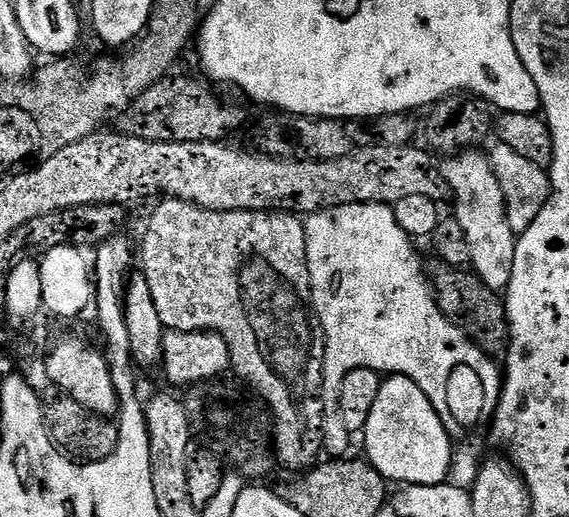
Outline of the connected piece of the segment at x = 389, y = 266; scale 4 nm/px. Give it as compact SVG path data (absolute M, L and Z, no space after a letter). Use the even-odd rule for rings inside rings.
M357 202L351 206L335 206L329 211L329 214L330 226L313 226L313 224L310 224L306 227L306 263L308 264L308 276L310 277L310 301L314 317L318 325L321 326L322 334L326 338L326 355L322 365L322 401L326 404L324 450L327 455L342 456L349 451L346 449L349 448L350 442L352 442L351 435L347 434L344 428L344 420L338 411L340 384L344 382L344 376L348 376L348 372L352 372L356 368L368 368L369 370L377 370L383 376L393 376L400 370L410 370L410 374L418 374L418 378L426 378L428 400L437 408L438 414L446 414L448 376L452 376L452 372L456 368L470 363L470 346L472 344L472 348L476 348L478 345L461 327L451 323L437 306L437 300L434 299L434 293L431 290L431 283L427 281L423 259L418 259L418 254L414 251L415 243L410 235L403 232L400 224L396 224L393 205L385 202Z

